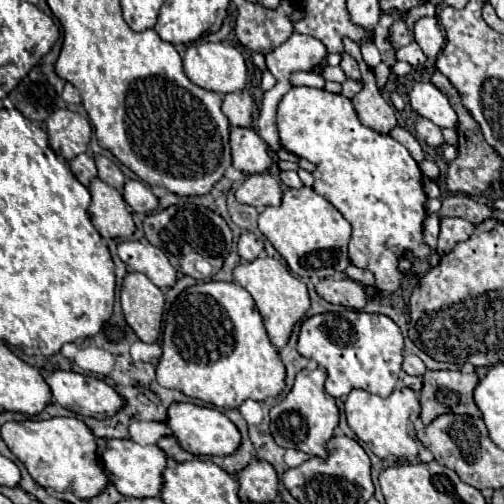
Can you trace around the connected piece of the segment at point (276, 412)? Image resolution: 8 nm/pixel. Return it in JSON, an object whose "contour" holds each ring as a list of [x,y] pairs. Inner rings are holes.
{"contour":[[[322,368],[298,372],[296,380],[294,380],[294,386],[288,392],[288,396],[270,410],[270,432],[272,432],[272,438],[274,438],[274,442],[278,446],[294,448],[294,450],[306,452],[308,456],[318,456],[322,460],[328,456],[326,442],[332,438],[332,432],[338,426],[340,412],[336,408],[334,398],[330,398],[324,392],[324,382],[326,382],[326,372]],[[292,412],[296,412],[300,416],[300,420],[302,420],[302,428],[298,432],[292,430],[290,420],[288,420],[288,416]]]}

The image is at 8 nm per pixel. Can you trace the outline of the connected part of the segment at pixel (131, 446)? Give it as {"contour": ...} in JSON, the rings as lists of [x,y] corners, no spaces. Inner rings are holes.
{"contour":[[[112,438],[112,440],[104,440],[104,446],[100,446],[98,456],[106,470],[110,484],[114,484],[122,496],[132,496],[132,498],[160,496],[162,472],[166,468],[166,456],[164,456],[164,452],[160,452],[158,446],[140,446],[132,440]]]}

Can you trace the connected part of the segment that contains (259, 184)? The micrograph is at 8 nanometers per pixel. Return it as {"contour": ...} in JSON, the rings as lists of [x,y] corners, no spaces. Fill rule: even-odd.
{"contour":[[[266,172],[264,174],[252,174],[236,190],[236,200],[240,204],[248,204],[248,206],[254,206],[254,208],[280,206],[280,200],[282,200],[280,182],[274,180]]]}

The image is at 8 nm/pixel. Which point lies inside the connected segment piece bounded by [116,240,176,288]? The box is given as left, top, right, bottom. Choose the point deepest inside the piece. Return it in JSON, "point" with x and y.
{"point":[141,257]}

